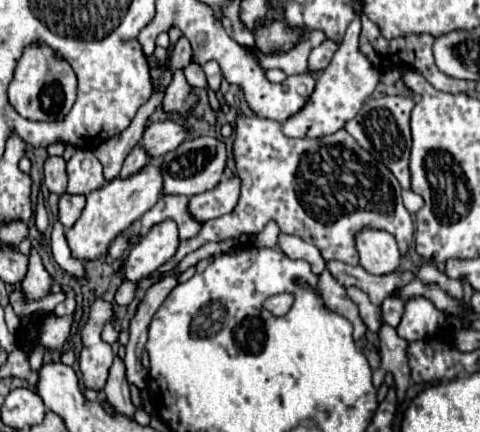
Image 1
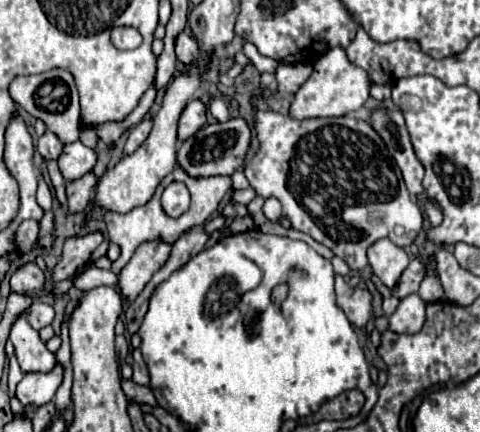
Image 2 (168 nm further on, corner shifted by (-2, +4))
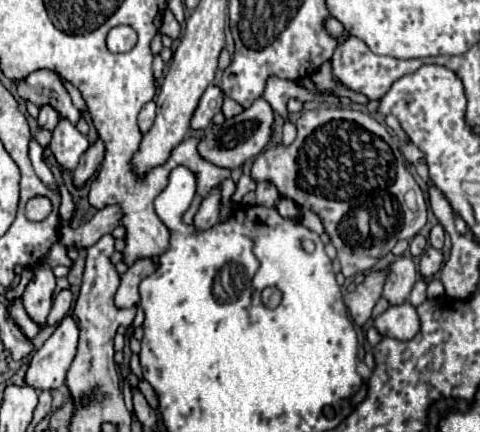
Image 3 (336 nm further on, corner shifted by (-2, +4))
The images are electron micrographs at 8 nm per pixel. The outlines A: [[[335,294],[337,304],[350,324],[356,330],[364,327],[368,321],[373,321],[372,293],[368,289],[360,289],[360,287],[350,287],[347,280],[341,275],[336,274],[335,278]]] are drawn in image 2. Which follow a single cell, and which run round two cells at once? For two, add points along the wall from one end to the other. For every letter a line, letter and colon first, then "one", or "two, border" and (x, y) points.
A: one

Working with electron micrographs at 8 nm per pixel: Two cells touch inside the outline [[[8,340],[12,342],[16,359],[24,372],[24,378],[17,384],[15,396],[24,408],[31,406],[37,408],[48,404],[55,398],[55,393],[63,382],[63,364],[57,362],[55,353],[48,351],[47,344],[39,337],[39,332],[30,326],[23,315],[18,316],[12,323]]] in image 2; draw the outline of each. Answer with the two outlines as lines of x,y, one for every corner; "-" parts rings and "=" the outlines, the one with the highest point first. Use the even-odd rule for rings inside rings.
23,315
12,323
8,340
12,342
16,359
24,373
47,372
55,368
56,354
48,351
39,332
30,326
=
56,362
55,368
47,372
24,373
24,378
17,384
15,396
25,407
40,407
55,398
58,387
63,382
64,366

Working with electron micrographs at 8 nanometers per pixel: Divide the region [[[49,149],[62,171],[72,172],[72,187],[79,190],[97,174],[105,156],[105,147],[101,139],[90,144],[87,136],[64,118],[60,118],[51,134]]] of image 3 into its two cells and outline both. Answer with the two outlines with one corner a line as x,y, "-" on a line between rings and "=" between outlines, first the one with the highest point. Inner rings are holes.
60,118
60,122
51,134
49,149
54,154
55,163
62,171
74,171
89,147
87,136
80,133
70,121
=
101,139
90,144
84,156
80,158
80,164
72,172
71,184
75,189
82,189
86,182
92,180
101,168
105,156
105,147

